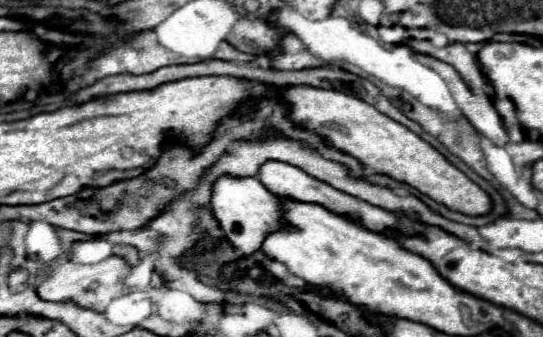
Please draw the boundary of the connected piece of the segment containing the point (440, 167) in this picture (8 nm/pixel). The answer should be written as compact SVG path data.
M305 85L283 89L281 99L287 103L291 119L297 125L323 135L333 147L357 157L363 167L409 183L411 187L419 189L421 193L447 205L453 211L461 211L465 215L487 215L491 211L491 197L479 185L475 185L465 173L453 167L419 135L393 121L391 117L379 113L363 99L341 91L327 91Z

